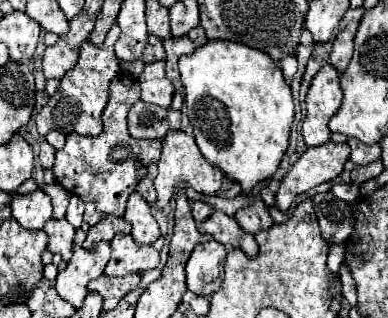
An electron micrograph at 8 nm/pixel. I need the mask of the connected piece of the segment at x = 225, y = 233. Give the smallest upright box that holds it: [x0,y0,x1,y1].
[199,212,257,258]

